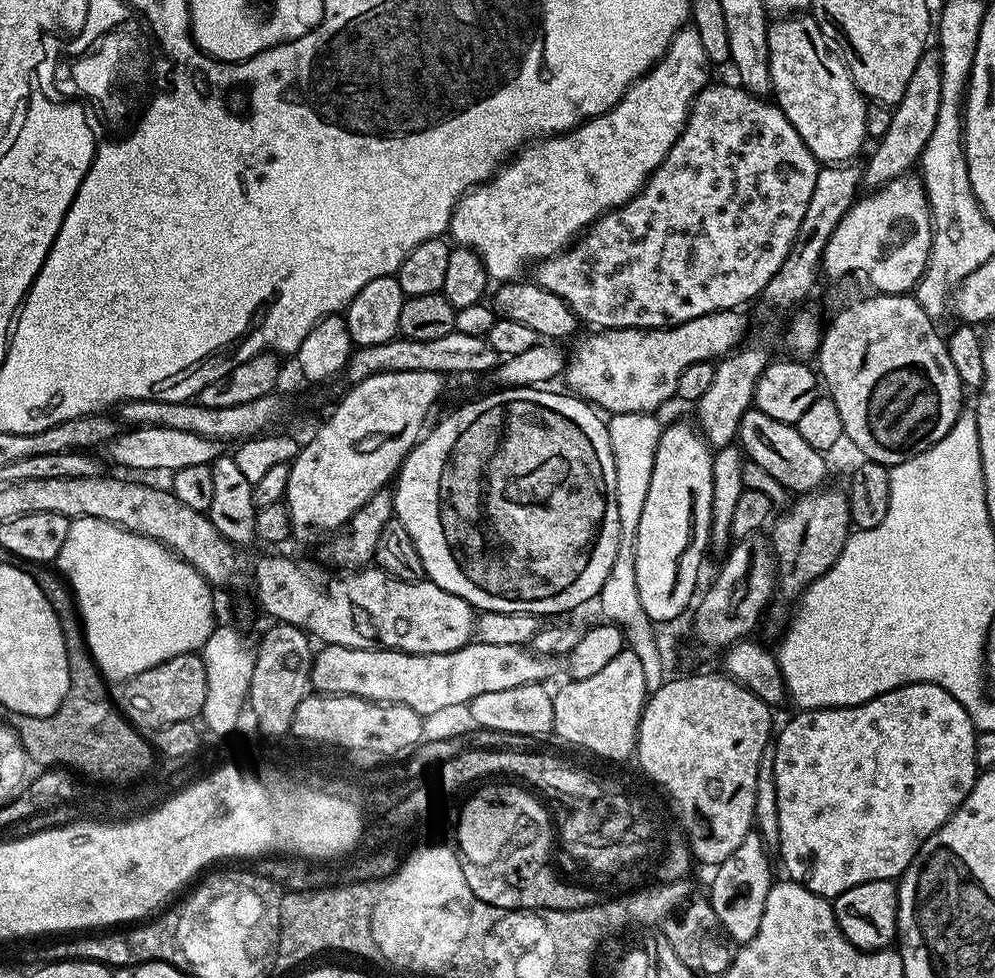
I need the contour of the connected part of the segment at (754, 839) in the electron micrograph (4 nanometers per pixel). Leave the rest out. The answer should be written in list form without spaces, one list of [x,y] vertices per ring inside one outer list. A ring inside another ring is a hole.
[[[750,834],[742,838],[742,846],[738,846],[738,850],[730,854],[730,858],[715,865],[713,872],[716,873],[712,876],[710,901],[729,939],[737,945],[754,938],[754,934],[758,934],[758,926],[762,926],[766,894],[774,883],[774,875],[772,876],[772,870],[768,866],[768,856],[769,851],[759,836]]]

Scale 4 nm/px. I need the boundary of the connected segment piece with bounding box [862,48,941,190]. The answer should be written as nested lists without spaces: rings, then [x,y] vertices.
[[[934,48],[925,49],[918,60],[917,66],[910,74],[902,101],[892,110],[890,126],[885,134],[877,141],[877,146],[862,168],[863,185],[874,190],[888,184],[900,175],[905,175],[919,161],[920,154],[934,132],[938,120],[938,108],[941,105],[941,66],[939,51]]]

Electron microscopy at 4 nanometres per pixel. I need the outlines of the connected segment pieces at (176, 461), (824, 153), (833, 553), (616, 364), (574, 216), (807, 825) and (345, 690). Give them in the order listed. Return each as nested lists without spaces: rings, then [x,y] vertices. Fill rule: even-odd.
[[[170,426],[131,427],[121,431],[106,446],[108,456],[120,468],[133,468],[136,472],[165,472],[171,474],[182,466],[213,464],[225,451],[223,440],[204,438],[190,430],[170,430]]]
[[[788,14],[768,25],[771,95],[794,130],[806,142],[810,154],[824,166],[851,161],[866,143],[868,104],[861,96],[839,52],[822,34],[811,14]]]
[[[827,488],[797,495],[781,511],[785,512],[775,517],[776,525],[775,520],[771,525],[770,547],[775,557],[775,587],[779,594],[793,598],[803,594],[838,562],[838,554],[842,554],[842,546],[848,541],[852,524],[848,497],[841,489],[839,492],[836,488]]]
[[[736,310],[711,312],[672,328],[593,331],[593,336],[586,337],[573,352],[571,350],[562,380],[572,387],[569,389],[581,400],[588,401],[605,413],[655,413],[656,408],[675,397],[678,374],[682,374],[686,366],[723,358],[744,340],[744,320],[740,314]]]
[[[691,26],[681,28],[664,51],[663,56],[657,60],[654,67],[645,76],[641,76],[640,79],[634,81],[628,87],[628,93],[609,112],[603,112],[601,116],[596,116],[593,120],[586,120],[584,123],[579,124],[577,128],[571,128],[568,132],[561,132],[558,136],[546,136],[529,143],[521,148],[519,152],[515,153],[496,175],[465,192],[460,197],[460,201],[456,203],[456,209],[452,212],[452,223],[450,225],[451,239],[453,241],[456,239],[455,243],[459,247],[470,248],[480,255],[480,261],[484,264],[485,271],[488,272],[489,281],[492,282],[515,280],[523,273],[520,271],[528,263],[531,265],[533,262],[545,260],[547,256],[555,256],[557,252],[564,251],[587,229],[589,224],[592,224],[599,216],[603,216],[605,212],[611,212],[613,208],[621,208],[625,202],[632,199],[644,187],[652,171],[663,162],[670,150],[670,146],[680,136],[680,131],[688,120],[688,109],[691,105],[692,97],[698,95],[701,88],[709,83],[710,77],[708,77],[707,68],[710,68],[710,61],[706,50],[702,50],[702,42],[698,38],[698,30]]]
[[[907,684],[901,688],[890,690],[878,698],[874,698],[865,704],[850,706],[849,708],[814,708],[800,710],[797,716],[785,726],[779,729],[774,740],[776,757],[774,758],[774,778],[778,790],[778,830],[780,831],[780,846],[778,855],[784,863],[787,879],[795,884],[806,886],[814,894],[825,898],[835,898],[850,886],[858,886],[862,882],[871,880],[895,881],[903,876],[904,871],[910,866],[914,854],[941,826],[948,821],[962,806],[962,802],[970,794],[978,775],[978,767],[975,760],[976,727],[972,724],[970,714],[942,686],[937,684]]]
[[[469,642],[466,647],[459,648],[453,652],[443,652],[442,654],[422,654],[421,656],[412,656],[408,652],[395,652],[389,648],[351,648],[350,646],[338,646],[337,644],[324,644],[323,647],[315,653],[312,661],[312,678],[311,687],[317,693],[327,694],[329,696],[338,696],[341,698],[359,698],[361,700],[374,700],[377,704],[401,704],[407,708],[411,708],[417,717],[423,718],[434,712],[434,710],[444,709],[449,705],[457,705],[459,703],[467,704],[469,700],[478,698],[478,694],[490,694],[494,690],[510,690],[514,686],[522,686],[523,684],[544,684],[555,674],[561,671],[562,664],[555,656],[538,656],[535,652],[524,646],[494,646],[493,644],[482,644],[479,642]]]

